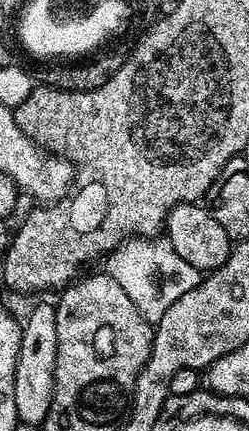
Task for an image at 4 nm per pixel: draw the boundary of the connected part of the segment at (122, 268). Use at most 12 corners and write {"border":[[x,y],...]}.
{"border":[[164,235],[131,236],[104,272],[151,323],[203,274]]}

